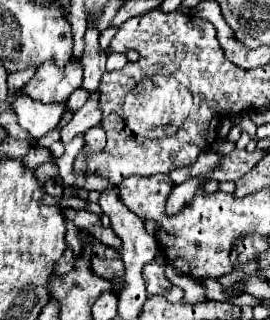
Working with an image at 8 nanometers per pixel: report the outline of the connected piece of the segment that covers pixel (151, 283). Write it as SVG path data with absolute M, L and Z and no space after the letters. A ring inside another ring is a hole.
M158 261L146 265L146 271L142 275L146 279L146 291L148 291L148 295L166 295L170 291L172 283L168 281L164 271L166 271L166 267L160 265Z

